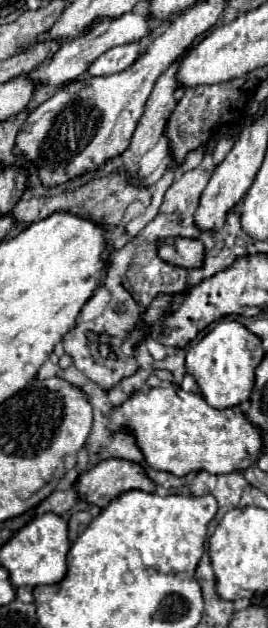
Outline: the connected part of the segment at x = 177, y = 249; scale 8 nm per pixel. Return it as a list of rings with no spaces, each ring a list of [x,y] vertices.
[[[190,238],[158,240],[158,256],[174,266],[194,268],[202,264],[202,244]]]

